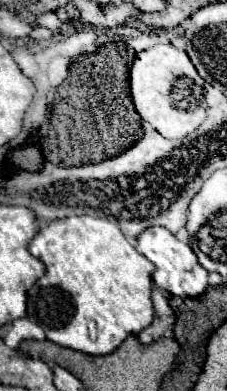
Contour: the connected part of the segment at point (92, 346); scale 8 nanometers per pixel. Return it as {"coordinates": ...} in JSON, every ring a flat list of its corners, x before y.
{"coordinates":[[90,215,39,220,41,227,28,243,28,251,46,265,46,273,28,291,26,317,44,329,48,341,88,355,108,355,116,351,128,335,138,335,152,323,154,309,150,293,154,287,154,265,134,249,138,237,126,237,118,225]]}

